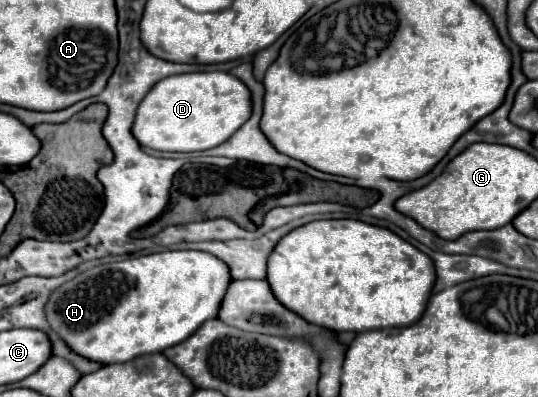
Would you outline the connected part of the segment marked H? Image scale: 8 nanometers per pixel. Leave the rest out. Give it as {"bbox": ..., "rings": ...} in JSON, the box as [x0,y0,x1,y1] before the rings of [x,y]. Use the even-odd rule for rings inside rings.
{"bbox":[44,250,232,364],"rings":[[[166,250],[140,258],[127,258],[122,262],[100,264],[78,274],[50,294],[44,312],[50,328],[78,356],[100,364],[128,362],[136,356],[156,354],[176,346],[196,332],[196,328],[208,318],[216,318],[224,286],[228,286],[230,280],[232,278],[228,276],[228,270],[224,270],[224,262],[216,262],[210,254],[196,250]]]}

